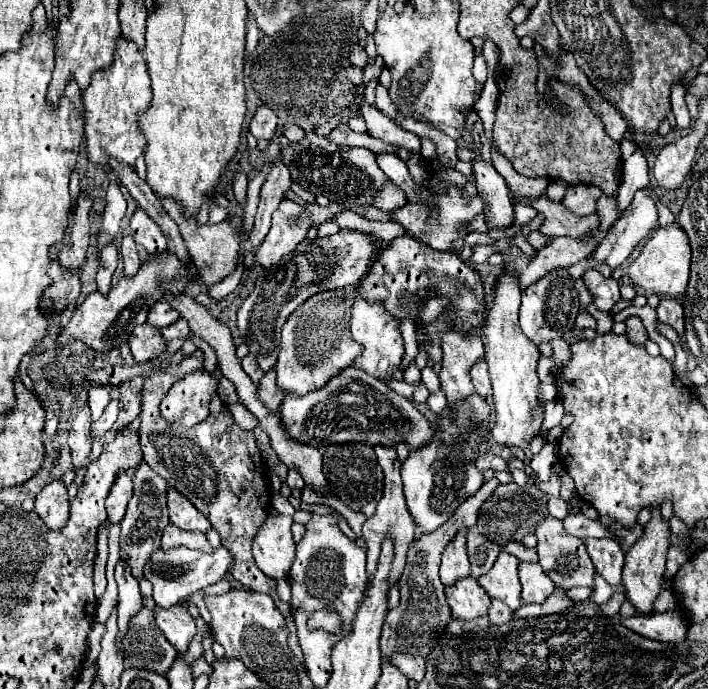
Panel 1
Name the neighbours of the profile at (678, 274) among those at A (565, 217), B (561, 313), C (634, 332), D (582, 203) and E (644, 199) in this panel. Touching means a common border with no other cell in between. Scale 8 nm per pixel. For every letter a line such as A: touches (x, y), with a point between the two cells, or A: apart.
A: apart
B: apart
C: apart
D: apart
E: touches (649, 234)

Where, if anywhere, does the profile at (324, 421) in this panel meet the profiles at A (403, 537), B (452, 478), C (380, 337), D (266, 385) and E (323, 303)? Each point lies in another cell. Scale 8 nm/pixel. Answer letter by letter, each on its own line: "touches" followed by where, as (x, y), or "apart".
A: touches (384, 446)
B: touches (428, 443)
C: touches (369, 374)
D: touches (281, 401)
E: touches (320, 387)

